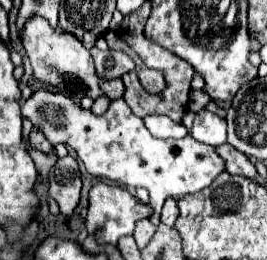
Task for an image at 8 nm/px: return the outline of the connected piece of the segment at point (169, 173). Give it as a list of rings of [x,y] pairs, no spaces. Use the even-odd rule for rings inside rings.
[[[41,87],[29,99],[21,101],[21,111],[23,117],[29,119],[51,145],[65,143],[73,147],[79,159],[85,163],[89,175],[95,175],[99,179],[105,177],[117,185],[127,185],[135,189],[145,187],[151,195],[149,205],[155,209],[151,217],[155,225],[159,221],[165,199],[197,193],[209,187],[217,179],[217,175],[225,171],[225,159],[217,155],[215,147],[197,143],[191,135],[183,139],[153,137],[145,127],[143,119],[133,115],[123,99],[111,101],[105,115],[95,115],[69,99],[53,101],[53,91]],[[47,105],[51,105],[49,113]]]

